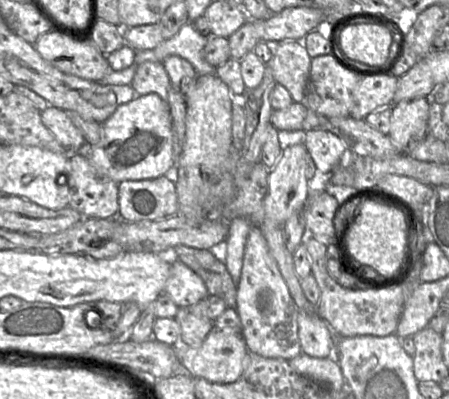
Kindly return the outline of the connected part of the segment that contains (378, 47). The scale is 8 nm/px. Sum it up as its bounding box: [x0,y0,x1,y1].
[340,24,392,67]

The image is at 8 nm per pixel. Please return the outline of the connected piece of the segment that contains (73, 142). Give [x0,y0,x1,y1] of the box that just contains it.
[41,105,85,154]

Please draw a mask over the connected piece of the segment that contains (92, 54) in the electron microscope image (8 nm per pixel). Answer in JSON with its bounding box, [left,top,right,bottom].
[34,30,110,82]

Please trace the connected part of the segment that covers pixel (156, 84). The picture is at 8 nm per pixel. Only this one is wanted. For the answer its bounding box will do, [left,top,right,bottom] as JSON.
[131,60,171,102]

